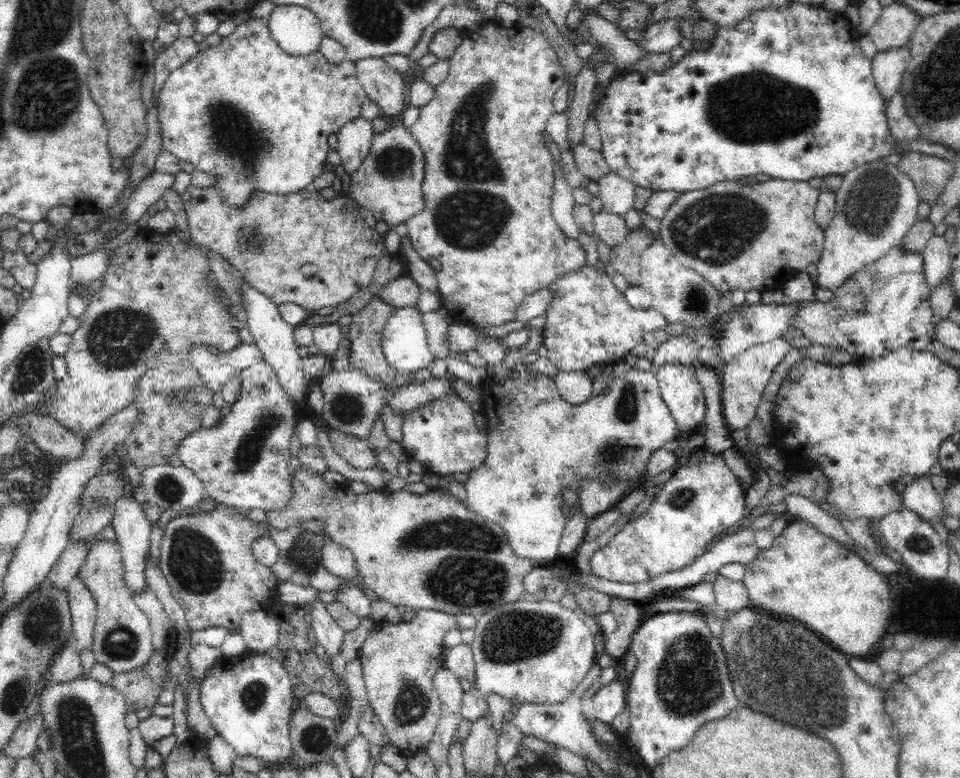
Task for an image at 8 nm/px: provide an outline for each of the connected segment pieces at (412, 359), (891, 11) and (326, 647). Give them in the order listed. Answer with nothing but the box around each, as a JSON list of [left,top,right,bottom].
[[382,307,433,373],[869,2,917,52],[311,600,345,664]]

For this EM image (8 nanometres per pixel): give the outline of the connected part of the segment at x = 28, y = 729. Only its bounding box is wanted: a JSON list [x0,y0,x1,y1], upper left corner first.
[5,710,44,758]

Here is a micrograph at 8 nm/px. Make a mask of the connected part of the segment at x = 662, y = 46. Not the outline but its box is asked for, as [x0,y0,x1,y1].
[637,18,682,54]

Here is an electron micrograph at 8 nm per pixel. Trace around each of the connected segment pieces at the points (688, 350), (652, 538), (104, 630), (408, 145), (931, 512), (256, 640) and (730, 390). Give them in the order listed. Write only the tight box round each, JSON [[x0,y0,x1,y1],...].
[[650,334,703,372],[589,446,745,584],[76,534,155,673],[350,122,425,226],[900,476,943,520],[238,610,279,653],[721,336,792,428]]

